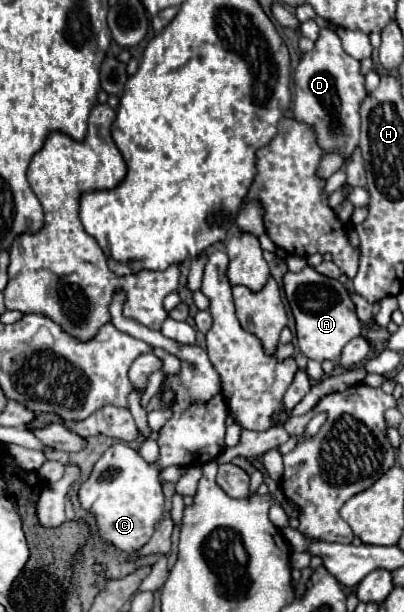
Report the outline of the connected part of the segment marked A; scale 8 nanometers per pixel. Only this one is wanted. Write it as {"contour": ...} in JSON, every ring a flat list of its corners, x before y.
{"contour":[[311,266,303,268,303,272,287,272,283,278,285,296,289,300,295,328,297,328,297,344,299,350,317,362,337,360,341,356,343,346,361,334,361,322,355,312,355,304,347,292,347,288,333,278,327,278,313,270]]}

